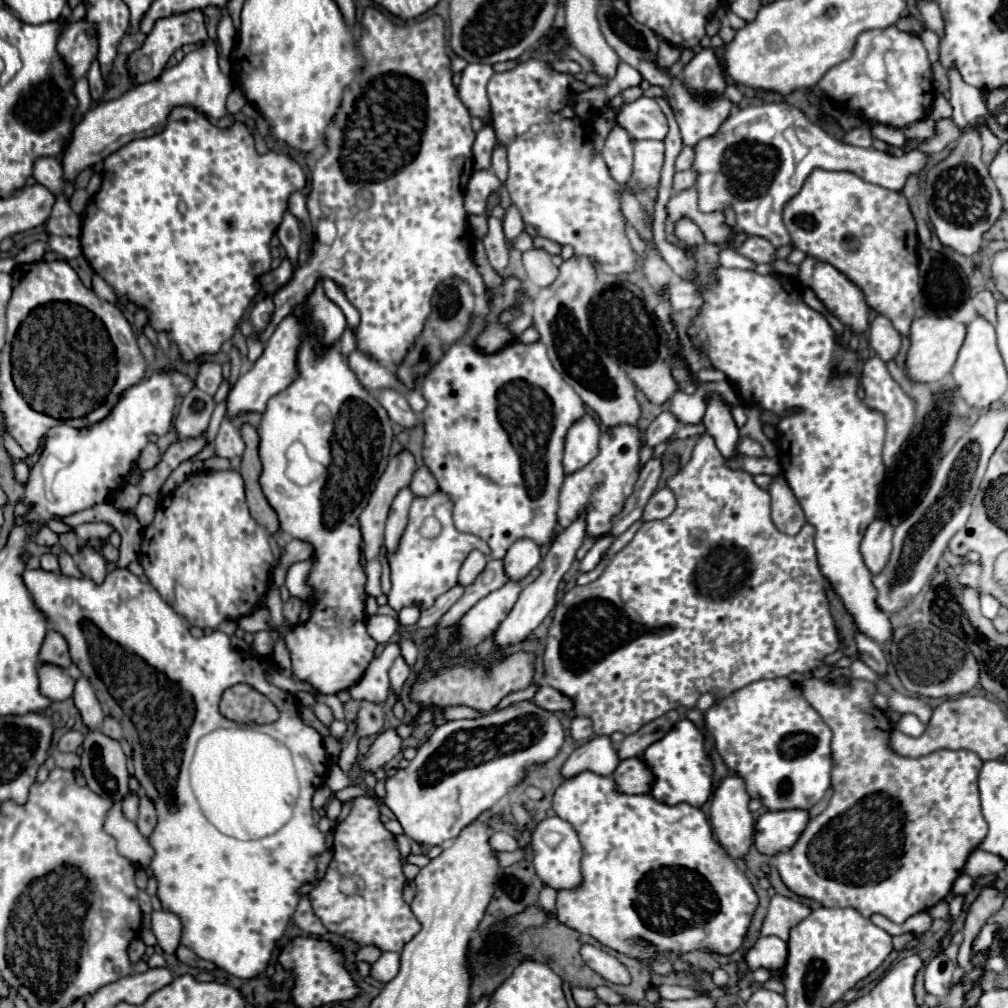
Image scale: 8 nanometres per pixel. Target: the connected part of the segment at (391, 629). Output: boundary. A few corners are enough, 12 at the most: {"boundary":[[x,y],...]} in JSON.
{"boundary":[[370,616],[368,634],[388,642],[398,624],[390,616]]}

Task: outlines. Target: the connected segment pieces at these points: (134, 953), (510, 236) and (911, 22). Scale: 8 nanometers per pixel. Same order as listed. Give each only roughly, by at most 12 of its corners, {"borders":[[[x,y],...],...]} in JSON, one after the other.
{"borders":[[[140,938],[128,946],[132,964],[144,956],[144,942]],[[514,206],[502,220],[506,240],[524,232],[522,216]],[[911,15],[902,17],[896,26],[908,33],[920,34],[922,23]]]}

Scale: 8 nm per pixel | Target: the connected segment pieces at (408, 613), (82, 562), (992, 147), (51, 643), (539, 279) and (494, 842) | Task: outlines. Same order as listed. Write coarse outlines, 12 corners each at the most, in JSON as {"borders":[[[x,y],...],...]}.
{"borders":[[[416,606],[400,610],[402,626],[412,626],[418,622],[420,610]],[[88,544],[80,546],[78,568],[94,582],[106,576],[106,560]],[[980,128],[984,160],[990,164],[1000,152],[1000,142],[988,128]],[[50,630],[40,648],[40,662],[68,668],[68,642]],[[544,250],[524,252],[528,280],[550,286],[558,268]],[[494,832],[490,846],[496,852],[514,852],[516,838]]]}

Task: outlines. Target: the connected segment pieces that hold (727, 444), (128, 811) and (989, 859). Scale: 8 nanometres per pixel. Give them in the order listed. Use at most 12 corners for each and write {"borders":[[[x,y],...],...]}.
{"borders":[[[718,394],[702,418],[726,460],[738,456],[738,426]],[[128,794],[122,810],[130,820],[138,816],[138,796]],[[972,850],[964,874],[998,874],[1006,862],[984,850]]]}

